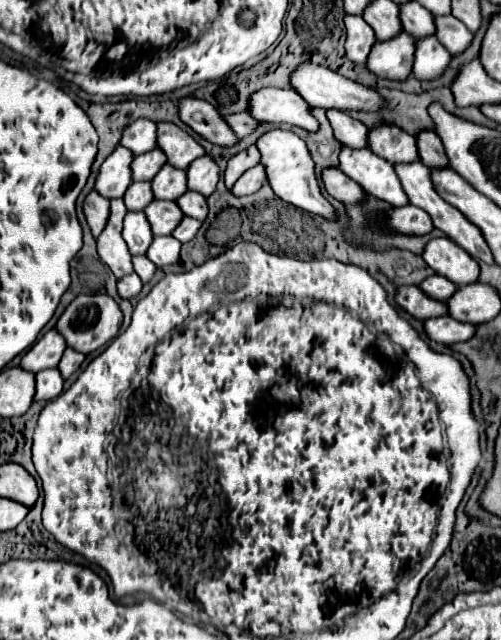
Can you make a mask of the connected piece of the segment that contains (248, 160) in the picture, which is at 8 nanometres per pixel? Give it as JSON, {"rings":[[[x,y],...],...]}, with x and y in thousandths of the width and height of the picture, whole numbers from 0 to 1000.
{"rings":[[[501,228],[493,238],[481,238],[473,244],[465,244],[457,253],[453,253],[453,266],[449,266],[449,291],[453,294],[465,294],[465,288],[477,281],[477,275],[485,269],[493,269],[497,263],[513,259],[521,253],[521,241],[509,228]]]}

